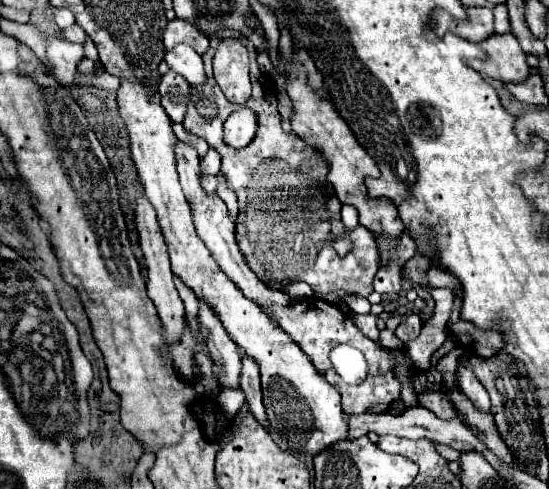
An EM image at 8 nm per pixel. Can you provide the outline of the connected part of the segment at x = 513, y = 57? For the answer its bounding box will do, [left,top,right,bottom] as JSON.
[470,34,528,84]

